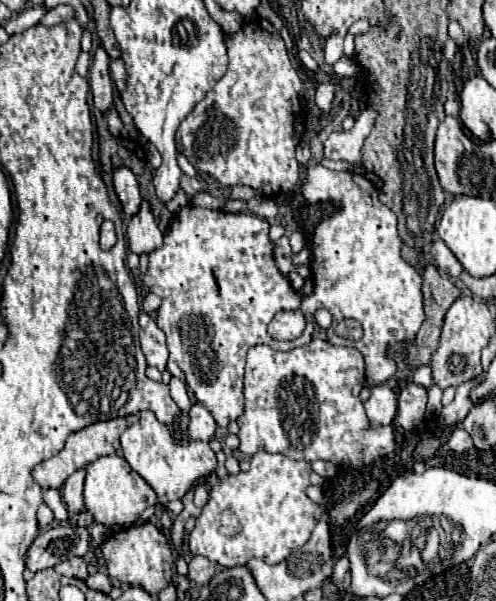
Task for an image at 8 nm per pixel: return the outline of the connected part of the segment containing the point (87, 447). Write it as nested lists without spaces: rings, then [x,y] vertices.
[[[130,414],[130,416],[124,416],[124,418],[116,418],[116,420],[106,420],[106,422],[94,422],[74,434],[68,436],[66,440],[66,446],[50,460],[38,464],[32,472],[34,480],[42,486],[42,488],[60,488],[64,486],[64,482],[80,468],[86,468],[90,462],[94,462],[96,458],[100,456],[106,456],[106,454],[118,454],[120,452],[120,434],[132,426],[134,422],[138,422],[138,414]]]

